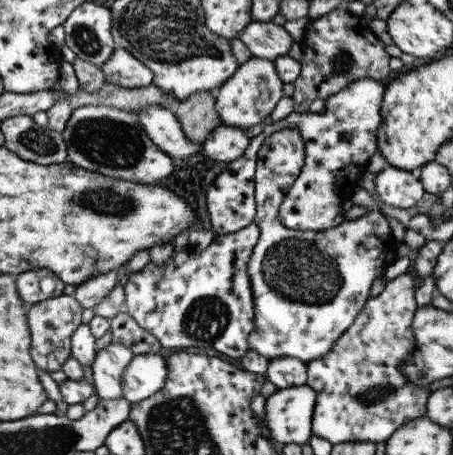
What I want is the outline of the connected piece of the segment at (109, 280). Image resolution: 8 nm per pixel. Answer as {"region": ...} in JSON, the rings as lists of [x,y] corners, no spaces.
{"region":[[[108,271],[106,275],[97,275],[92,279],[76,286],[73,294],[74,299],[80,303],[84,309],[90,309],[97,306],[115,287],[118,279],[121,278],[123,272]]]}

